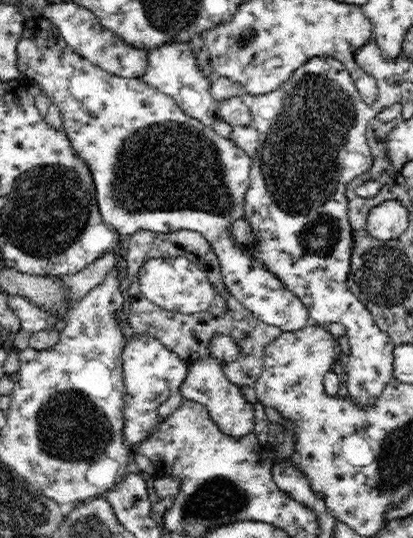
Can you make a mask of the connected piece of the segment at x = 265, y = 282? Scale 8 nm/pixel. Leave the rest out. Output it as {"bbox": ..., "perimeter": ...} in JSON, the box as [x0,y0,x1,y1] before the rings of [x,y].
{"bbox":[17,17,311,332],"perimeter":[[[34,17],[25,20],[25,29],[22,31],[21,40],[17,44],[17,68],[21,71],[23,78],[28,78],[46,94],[48,98],[55,102],[59,107],[62,118],[62,129],[65,131],[69,142],[73,145],[73,152],[77,153],[78,160],[81,160],[91,173],[93,185],[96,188],[96,199],[98,200],[98,209],[100,210],[103,220],[119,235],[133,235],[139,230],[149,230],[153,233],[169,233],[177,230],[193,230],[208,240],[209,245],[213,248],[213,253],[217,254],[217,261],[221,263],[221,277],[228,294],[241,302],[241,305],[251,311],[253,316],[259,318],[265,324],[276,326],[282,332],[295,332],[301,330],[304,326],[311,323],[309,313],[303,302],[292,293],[290,293],[281,281],[277,280],[277,276],[266,270],[261,262],[255,262],[250,254],[247,254],[246,248],[240,243],[236,243],[232,238],[230,228],[231,222],[241,220],[245,217],[245,194],[250,186],[249,170],[251,170],[251,157],[241,147],[233,144],[229,138],[221,137],[215,130],[209,126],[205,126],[195,118],[191,118],[188,114],[181,110],[181,107],[176,103],[174,98],[149,86],[141,78],[123,78],[117,75],[112,75],[99,66],[95,66],[86,58],[78,55],[63,39],[53,25],[45,18]]]}

